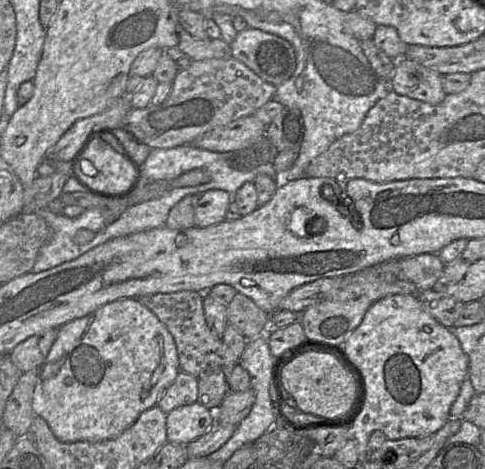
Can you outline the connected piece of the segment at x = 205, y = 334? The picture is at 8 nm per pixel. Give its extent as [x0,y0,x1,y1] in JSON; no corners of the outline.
[138,291,226,377]

